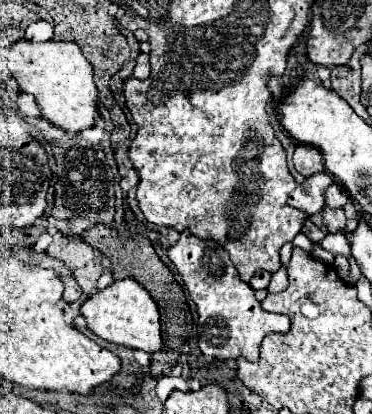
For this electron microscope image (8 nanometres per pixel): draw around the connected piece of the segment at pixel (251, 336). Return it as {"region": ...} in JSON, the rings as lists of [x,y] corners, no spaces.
{"region":[[[183,232],[179,242],[171,246],[167,254],[197,306],[197,344],[203,356],[219,360],[245,358],[257,362],[263,338],[267,334],[285,334],[289,330],[291,322],[287,316],[271,314],[261,308],[253,288],[239,280],[237,270],[221,244]]]}

